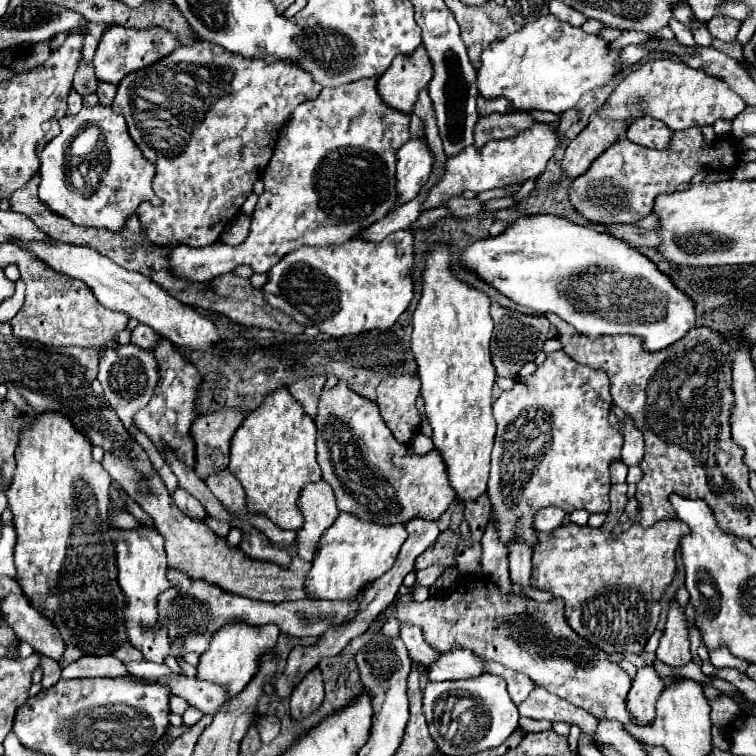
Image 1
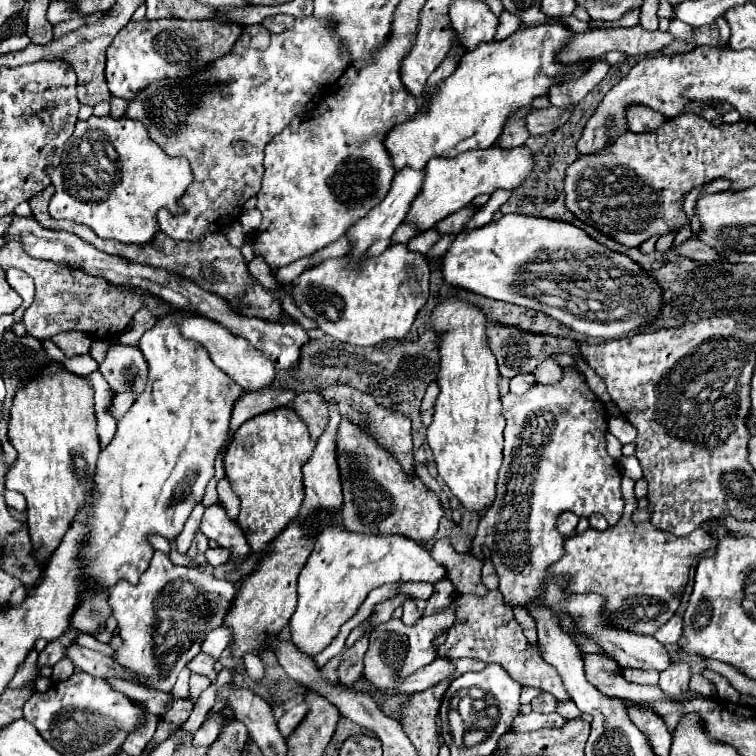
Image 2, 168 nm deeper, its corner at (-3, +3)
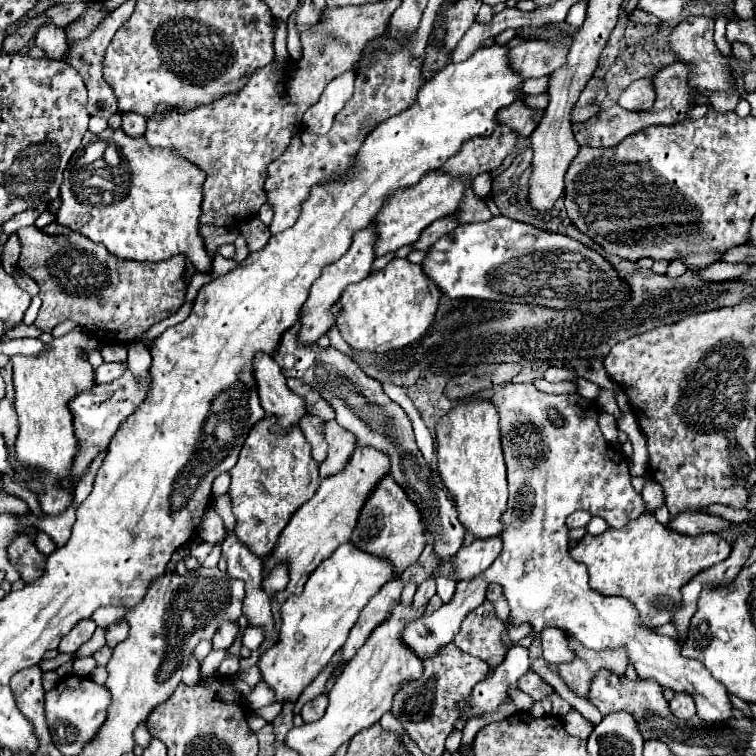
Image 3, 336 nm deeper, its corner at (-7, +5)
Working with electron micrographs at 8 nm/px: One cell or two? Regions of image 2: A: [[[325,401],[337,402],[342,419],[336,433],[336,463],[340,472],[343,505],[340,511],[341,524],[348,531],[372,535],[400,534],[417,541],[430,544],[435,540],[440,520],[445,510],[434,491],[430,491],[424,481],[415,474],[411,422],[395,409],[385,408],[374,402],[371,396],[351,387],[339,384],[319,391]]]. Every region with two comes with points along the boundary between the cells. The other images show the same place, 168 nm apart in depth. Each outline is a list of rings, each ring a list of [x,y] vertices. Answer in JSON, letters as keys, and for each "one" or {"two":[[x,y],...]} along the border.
{"A":{"two":[[342,418],[345,416],[360,424],[393,455],[409,474],[414,474]]}}

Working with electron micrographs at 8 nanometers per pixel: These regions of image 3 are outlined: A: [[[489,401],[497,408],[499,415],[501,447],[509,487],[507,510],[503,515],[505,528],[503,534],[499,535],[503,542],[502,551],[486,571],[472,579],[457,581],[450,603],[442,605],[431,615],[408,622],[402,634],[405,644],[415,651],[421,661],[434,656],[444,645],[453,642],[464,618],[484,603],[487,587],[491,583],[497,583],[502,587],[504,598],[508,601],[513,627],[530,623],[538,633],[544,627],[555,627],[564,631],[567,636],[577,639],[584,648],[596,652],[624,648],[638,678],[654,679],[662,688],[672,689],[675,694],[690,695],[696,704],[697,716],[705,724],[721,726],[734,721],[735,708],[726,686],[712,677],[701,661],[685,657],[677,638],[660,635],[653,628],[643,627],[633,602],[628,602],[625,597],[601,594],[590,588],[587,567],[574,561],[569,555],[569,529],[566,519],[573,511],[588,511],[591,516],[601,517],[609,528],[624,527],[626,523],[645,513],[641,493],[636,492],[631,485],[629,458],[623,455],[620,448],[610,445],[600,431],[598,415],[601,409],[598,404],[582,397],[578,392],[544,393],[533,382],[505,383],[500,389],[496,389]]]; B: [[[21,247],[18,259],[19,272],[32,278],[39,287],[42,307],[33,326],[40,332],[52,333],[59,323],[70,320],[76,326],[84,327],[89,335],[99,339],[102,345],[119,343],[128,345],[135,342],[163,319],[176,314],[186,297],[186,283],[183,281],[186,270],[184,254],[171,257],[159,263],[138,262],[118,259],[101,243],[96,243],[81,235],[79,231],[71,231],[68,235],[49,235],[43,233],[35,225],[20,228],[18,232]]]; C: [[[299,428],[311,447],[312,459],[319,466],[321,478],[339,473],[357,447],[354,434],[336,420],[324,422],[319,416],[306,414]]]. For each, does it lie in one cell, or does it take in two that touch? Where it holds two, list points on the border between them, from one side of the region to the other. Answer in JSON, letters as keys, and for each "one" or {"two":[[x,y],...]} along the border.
{"A":"one","B":"one","C":{"two":[[324,422],[323,435],[327,449],[326,457],[320,465]]}}

